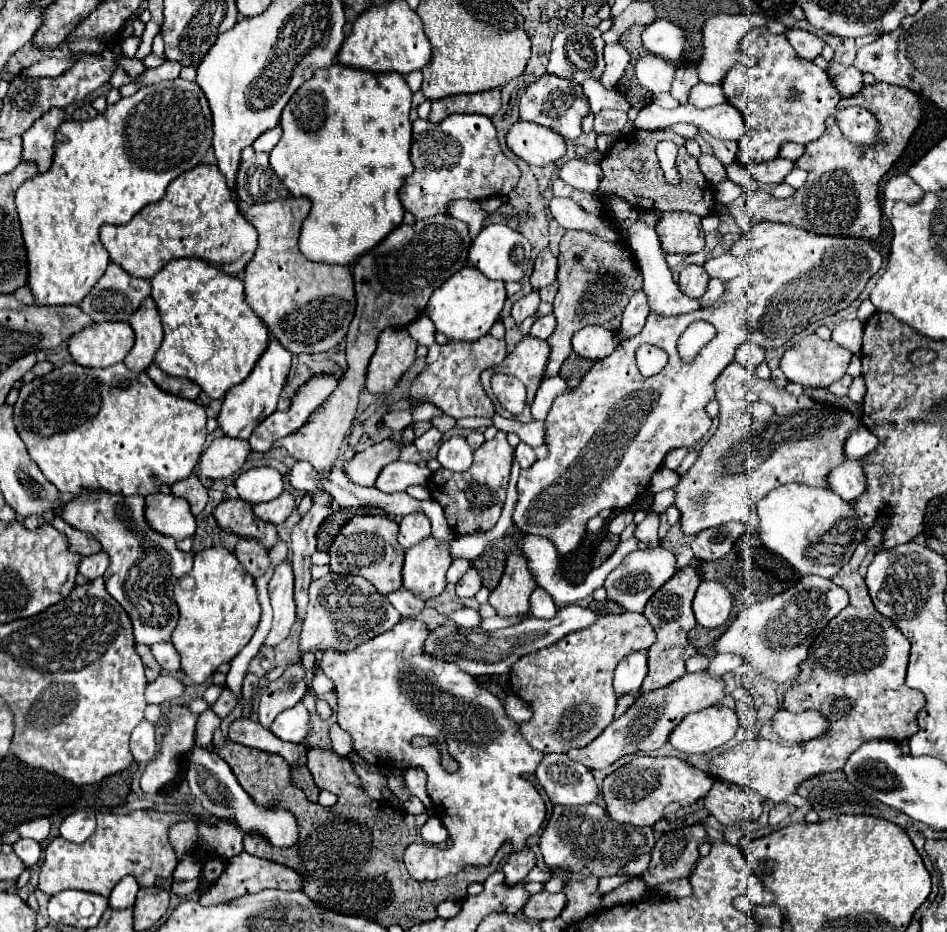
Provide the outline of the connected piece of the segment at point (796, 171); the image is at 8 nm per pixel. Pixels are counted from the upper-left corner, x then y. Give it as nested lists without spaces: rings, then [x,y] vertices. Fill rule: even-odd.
[[[793,167],[793,169],[791,169],[791,173],[789,173],[789,175],[785,175],[783,183],[791,185],[793,189],[799,189],[799,187],[805,183],[805,179],[807,179],[807,173],[805,173],[803,169],[799,169],[799,167]]]

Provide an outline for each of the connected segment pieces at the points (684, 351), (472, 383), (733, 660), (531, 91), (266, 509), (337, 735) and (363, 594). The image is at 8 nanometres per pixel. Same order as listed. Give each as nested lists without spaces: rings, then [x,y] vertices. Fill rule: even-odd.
[[[695,321],[687,327],[687,331],[679,337],[677,341],[677,349],[679,355],[685,363],[691,363],[695,359],[695,353],[701,351],[701,347],[705,347],[709,343],[709,337],[715,337],[715,327],[707,321]]]
[[[423,313],[415,323],[407,327],[411,337],[429,349],[427,353],[427,367],[425,371],[413,381],[411,385],[411,399],[427,399],[435,403],[439,409],[443,409],[449,417],[461,419],[461,417],[493,417],[495,407],[491,399],[485,395],[479,375],[481,371],[499,365],[505,355],[505,341],[495,339],[491,335],[485,335],[477,341],[451,341],[447,345],[437,345],[435,341],[435,327],[431,319]]]
[[[723,653],[723,655],[715,655],[709,663],[709,667],[705,669],[705,673],[713,675],[713,677],[725,677],[727,673],[735,671],[739,665],[743,663],[743,659],[739,659],[737,655],[731,653]]]
[[[549,73],[531,83],[519,101],[519,115],[523,121],[549,127],[565,139],[577,139],[581,135],[581,121],[587,113],[589,101],[583,95],[583,87],[579,83],[571,83],[571,79],[563,79]]]
[[[283,491],[277,499],[267,501],[267,503],[257,503],[253,505],[253,513],[269,523],[283,523],[291,511],[295,509],[295,497],[289,491]]]
[[[331,727],[331,741],[333,741],[333,747],[339,755],[349,755],[351,749],[353,749],[353,741],[351,741],[351,735],[347,731],[343,731],[341,727]]]
[[[329,573],[309,587],[309,607],[307,617],[303,621],[299,653],[317,653],[317,651],[351,651],[363,641],[369,641],[385,631],[389,631],[395,623],[399,623],[401,615],[391,607],[387,595],[375,591],[373,583],[357,575],[337,575]]]

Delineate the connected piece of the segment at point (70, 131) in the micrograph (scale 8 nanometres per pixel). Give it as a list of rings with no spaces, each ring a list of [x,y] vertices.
[[[181,77],[173,79],[173,81],[161,81],[157,85],[149,85],[145,89],[139,89],[135,95],[131,97],[123,97],[121,101],[117,101],[115,105],[109,105],[105,113],[99,113],[95,119],[89,121],[65,121],[59,129],[57,129],[57,141],[55,141],[55,159],[53,165],[47,173],[37,173],[31,179],[27,179],[25,183],[19,185],[17,193],[15,193],[15,203],[17,203],[17,211],[19,211],[19,219],[21,219],[21,233],[23,233],[23,241],[25,241],[25,251],[27,251],[27,287],[35,299],[35,305],[43,307],[43,305],[79,305],[85,295],[95,287],[95,283],[101,279],[103,271],[109,265],[109,253],[105,251],[105,247],[99,241],[99,227],[105,223],[111,225],[125,225],[131,221],[131,217],[143,209],[145,205],[157,203],[159,199],[163,199],[167,185],[181,173],[197,167],[203,159],[203,155],[207,153],[207,149],[211,147],[211,139],[213,139],[213,123],[211,123],[211,111],[207,105],[207,99],[201,91],[201,87],[193,81],[185,81]]]

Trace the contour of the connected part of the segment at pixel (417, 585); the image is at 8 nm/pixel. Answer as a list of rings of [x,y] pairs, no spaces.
[[[429,535],[405,551],[403,587],[415,591],[415,595],[423,599],[431,599],[445,589],[445,573],[449,565],[451,545]]]

